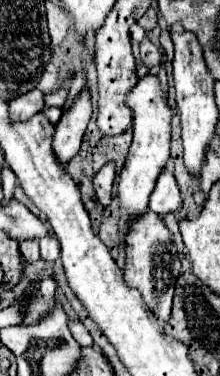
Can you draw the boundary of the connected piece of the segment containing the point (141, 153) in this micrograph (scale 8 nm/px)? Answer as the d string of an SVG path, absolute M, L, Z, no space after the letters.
M156 75L142 77L136 87L128 93L128 105L134 109L134 141L130 145L124 169L118 181L118 205L120 205L120 223L118 223L118 237L120 245L118 251L124 255L126 251L126 235L132 221L148 211L148 197L150 191L156 187L158 175L162 173L168 157L170 157L170 117L172 111L168 101L160 89L160 81Z

